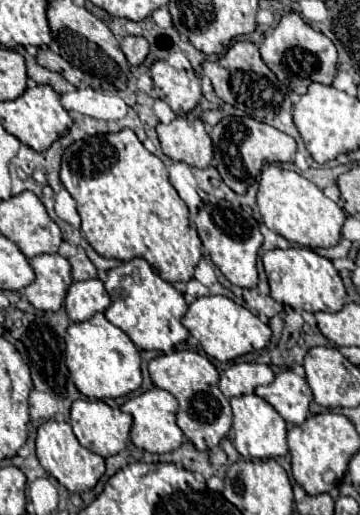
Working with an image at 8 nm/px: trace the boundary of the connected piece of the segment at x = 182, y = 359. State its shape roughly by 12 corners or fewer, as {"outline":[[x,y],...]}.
{"outline":[[195,351],[149,363],[179,401],[177,425],[199,451],[233,423],[219,373]]}

